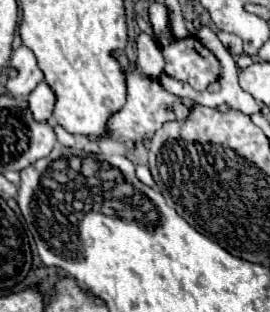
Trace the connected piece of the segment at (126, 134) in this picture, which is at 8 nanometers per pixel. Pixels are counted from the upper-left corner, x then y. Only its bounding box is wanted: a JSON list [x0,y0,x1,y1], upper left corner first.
[105,66,191,146]

